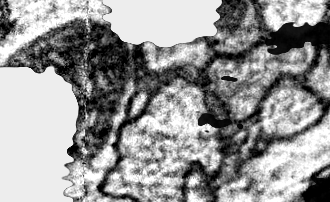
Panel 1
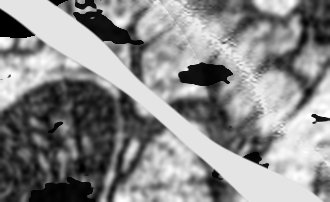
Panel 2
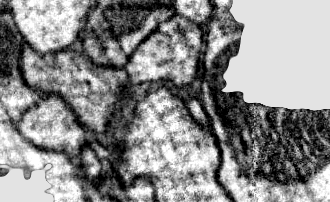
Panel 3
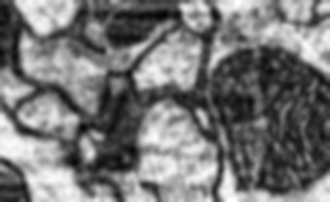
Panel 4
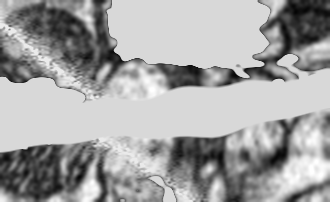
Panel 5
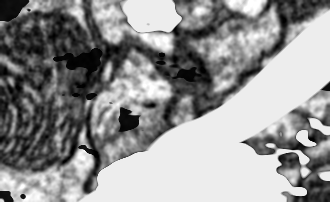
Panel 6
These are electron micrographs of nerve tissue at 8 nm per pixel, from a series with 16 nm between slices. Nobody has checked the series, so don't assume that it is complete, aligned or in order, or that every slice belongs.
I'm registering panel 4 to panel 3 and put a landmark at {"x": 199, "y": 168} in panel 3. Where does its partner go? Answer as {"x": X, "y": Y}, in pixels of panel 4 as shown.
{"x": 199, "y": 183}

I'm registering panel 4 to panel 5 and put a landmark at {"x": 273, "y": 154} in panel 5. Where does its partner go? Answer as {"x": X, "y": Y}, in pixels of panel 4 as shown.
{"x": 29, "y": 129}

